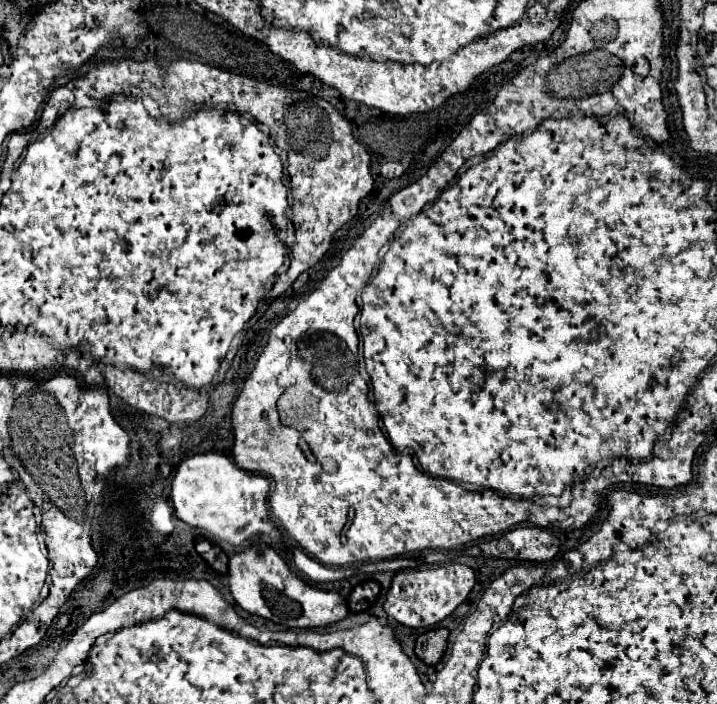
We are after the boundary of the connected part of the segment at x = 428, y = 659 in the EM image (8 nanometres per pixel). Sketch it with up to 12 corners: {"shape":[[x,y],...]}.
{"shape":[[430,629],[416,639],[416,657],[436,665],[448,629]]}

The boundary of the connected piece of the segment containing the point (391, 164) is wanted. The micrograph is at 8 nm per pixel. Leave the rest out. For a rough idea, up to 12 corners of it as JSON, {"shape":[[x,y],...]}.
{"shape":[[388,161],[382,165],[386,179],[400,177],[404,167],[400,161]]}

